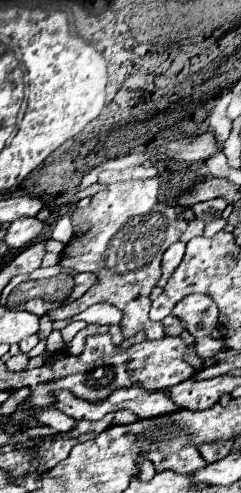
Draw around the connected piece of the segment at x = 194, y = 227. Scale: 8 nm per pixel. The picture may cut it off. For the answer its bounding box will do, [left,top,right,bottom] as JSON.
[181,220,205,244]

